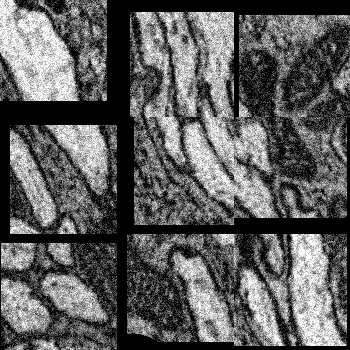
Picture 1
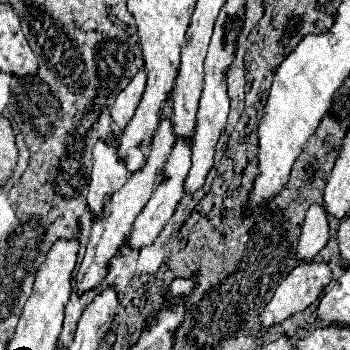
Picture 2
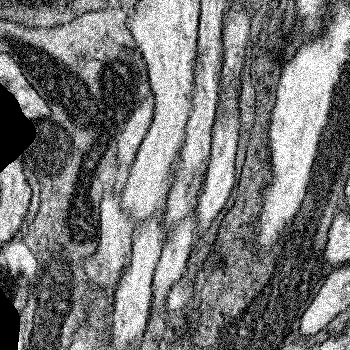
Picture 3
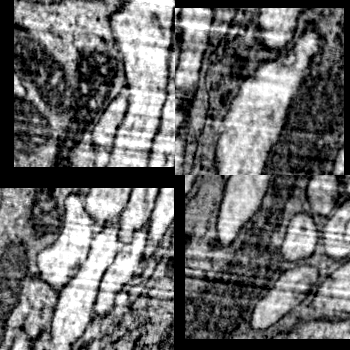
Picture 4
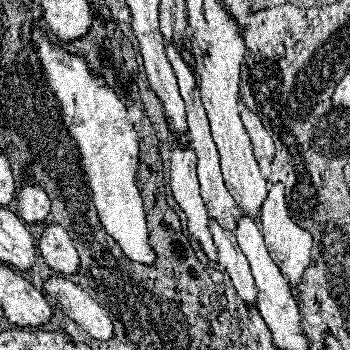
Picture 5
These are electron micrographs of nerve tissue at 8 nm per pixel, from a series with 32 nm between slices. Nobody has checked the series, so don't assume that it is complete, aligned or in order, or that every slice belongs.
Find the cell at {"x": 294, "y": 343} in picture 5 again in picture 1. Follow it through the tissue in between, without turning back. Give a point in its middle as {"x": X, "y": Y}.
{"x": 244, "y": 183}

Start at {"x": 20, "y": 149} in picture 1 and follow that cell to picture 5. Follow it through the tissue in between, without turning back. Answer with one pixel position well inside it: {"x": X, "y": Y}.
{"x": 33, "y": 207}

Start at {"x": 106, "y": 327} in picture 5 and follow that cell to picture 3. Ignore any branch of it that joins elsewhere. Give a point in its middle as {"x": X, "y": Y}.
{"x": 341, "y": 287}

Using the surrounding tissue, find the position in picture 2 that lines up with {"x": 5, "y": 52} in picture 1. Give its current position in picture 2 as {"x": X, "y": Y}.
{"x": 343, "y": 71}

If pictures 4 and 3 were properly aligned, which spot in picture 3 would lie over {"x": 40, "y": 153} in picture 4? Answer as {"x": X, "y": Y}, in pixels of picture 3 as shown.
{"x": 62, "y": 176}

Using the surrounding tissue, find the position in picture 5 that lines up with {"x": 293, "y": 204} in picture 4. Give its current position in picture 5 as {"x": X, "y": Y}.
{"x": 63, "y": 213}

